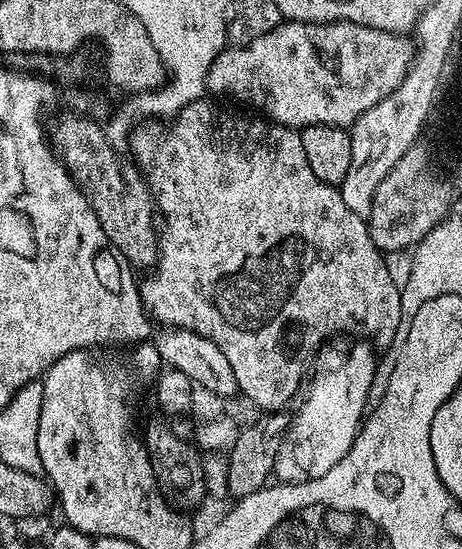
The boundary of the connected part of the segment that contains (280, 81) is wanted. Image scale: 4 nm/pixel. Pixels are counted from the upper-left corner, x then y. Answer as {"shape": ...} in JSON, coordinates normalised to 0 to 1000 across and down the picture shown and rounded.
{"shape":[[[617,36],[587,58],[532,75],[528,84],[504,84],[481,91],[474,102],[465,102],[465,109],[444,140],[444,153],[455,173],[489,171],[496,179],[524,179],[526,184],[541,186],[556,199],[550,202],[571,204],[589,220],[615,230],[636,233],[656,230],[745,230],[755,233],[762,231],[768,219],[777,219],[777,211],[786,211],[786,204],[794,204],[794,197],[812,197],[812,189],[820,189],[820,182],[846,175],[846,168],[855,168],[855,160],[864,160],[864,153],[881,138],[898,104],[898,84],[887,71],[885,78],[877,69],[883,67],[868,58],[794,51],[786,44],[760,44],[758,40],[630,40]]]}

